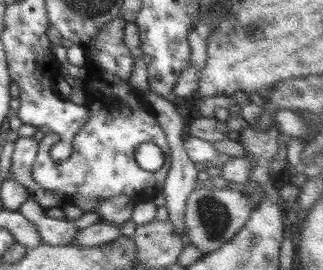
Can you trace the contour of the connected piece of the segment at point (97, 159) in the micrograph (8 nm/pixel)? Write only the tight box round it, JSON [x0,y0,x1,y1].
[31,17,171,214]

